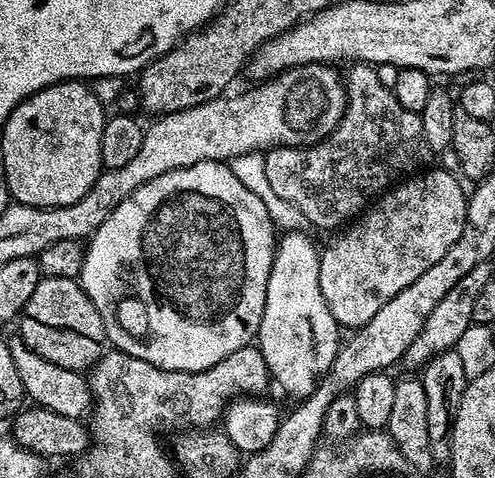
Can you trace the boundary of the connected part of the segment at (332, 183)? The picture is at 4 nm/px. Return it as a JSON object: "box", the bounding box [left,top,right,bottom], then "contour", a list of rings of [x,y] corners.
{"box":[263,63,433,229],"contour":[[[356,63],[346,69],[347,108],[331,136],[312,147],[273,147],[263,155],[266,180],[273,189],[274,198],[278,202],[295,205],[312,228],[339,229],[350,224],[356,217],[362,216],[388,189],[426,168],[427,158],[432,158],[433,155],[421,129],[419,112],[405,109],[405,105],[397,101],[394,90],[388,84],[387,87],[383,84],[382,77],[375,72],[378,70],[372,64]]]}

